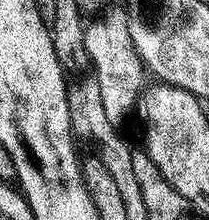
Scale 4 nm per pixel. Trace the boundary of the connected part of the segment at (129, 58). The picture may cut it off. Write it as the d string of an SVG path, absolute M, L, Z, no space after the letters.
M103 17L87 22L84 42L91 72L98 83L100 94L102 94L102 104L106 110L106 116L110 118L110 123L114 123L116 129L123 130L124 124L137 112L140 97L144 94L146 70L144 60L138 55L134 43L130 39L127 20L111 21L110 18Z

